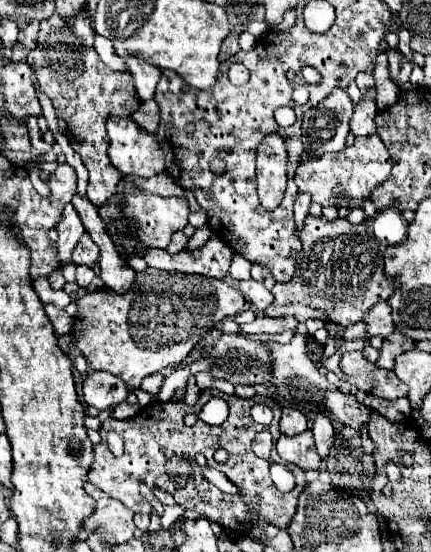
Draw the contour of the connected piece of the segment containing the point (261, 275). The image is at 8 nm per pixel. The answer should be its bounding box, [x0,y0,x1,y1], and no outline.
[252,265,274,289]

